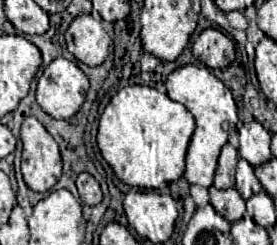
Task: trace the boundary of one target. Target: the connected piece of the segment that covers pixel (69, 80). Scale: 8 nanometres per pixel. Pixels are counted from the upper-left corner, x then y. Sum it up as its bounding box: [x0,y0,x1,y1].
[36,57,88,119]

